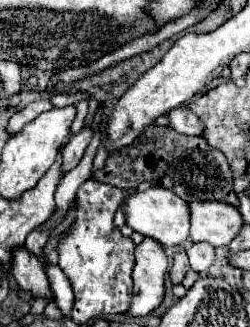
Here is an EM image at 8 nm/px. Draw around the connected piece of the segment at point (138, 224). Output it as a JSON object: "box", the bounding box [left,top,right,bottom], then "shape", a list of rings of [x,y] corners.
{"box":[125,187,189,247],"shape":[[[151,187],[143,193],[137,191],[127,199],[125,215],[127,215],[129,227],[143,233],[145,237],[157,239],[165,247],[183,245],[189,239],[189,203],[177,197],[173,191],[167,191],[161,187]]]}

